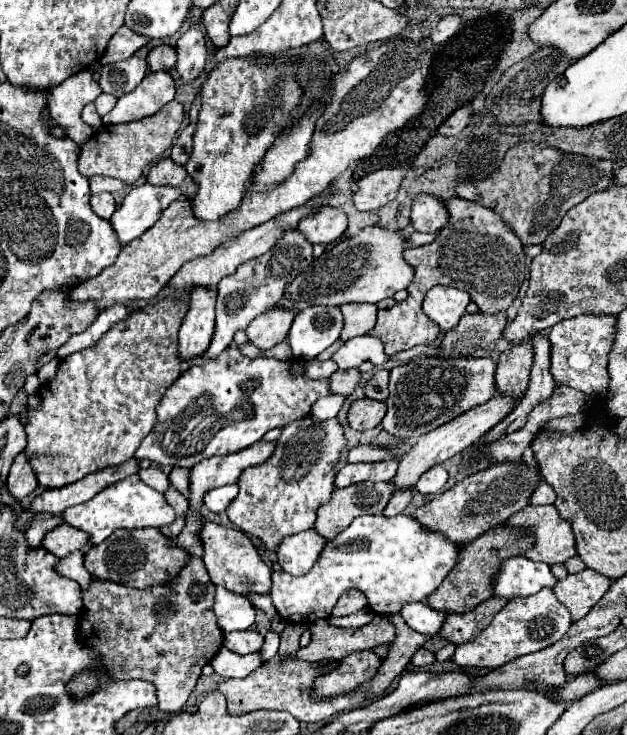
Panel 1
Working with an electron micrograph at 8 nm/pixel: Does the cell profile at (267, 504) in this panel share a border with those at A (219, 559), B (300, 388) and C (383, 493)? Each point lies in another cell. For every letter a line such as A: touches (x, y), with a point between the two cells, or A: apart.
A: touches (246, 533)
B: touches (296, 419)
C: touches (319, 507)

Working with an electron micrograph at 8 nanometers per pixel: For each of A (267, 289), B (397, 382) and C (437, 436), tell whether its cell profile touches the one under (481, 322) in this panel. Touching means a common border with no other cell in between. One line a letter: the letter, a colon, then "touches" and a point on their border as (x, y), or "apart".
A: apart
B: touches (453, 358)
C: apart

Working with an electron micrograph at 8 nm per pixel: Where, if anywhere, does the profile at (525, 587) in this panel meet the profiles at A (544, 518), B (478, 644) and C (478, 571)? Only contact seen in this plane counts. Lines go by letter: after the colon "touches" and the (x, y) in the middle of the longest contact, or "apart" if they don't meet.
A: touches (536, 560)
B: touches (530, 595)
C: touches (498, 569)

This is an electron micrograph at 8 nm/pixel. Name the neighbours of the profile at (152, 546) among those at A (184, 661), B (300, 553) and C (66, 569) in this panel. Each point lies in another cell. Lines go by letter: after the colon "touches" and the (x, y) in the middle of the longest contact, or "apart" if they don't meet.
A: touches (147, 588)
B: apart
C: touches (85, 566)

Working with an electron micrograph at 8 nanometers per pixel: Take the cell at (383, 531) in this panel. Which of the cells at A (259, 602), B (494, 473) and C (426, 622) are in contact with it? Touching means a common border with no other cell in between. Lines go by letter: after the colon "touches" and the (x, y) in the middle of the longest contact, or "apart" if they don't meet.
A: touches (273, 603)
B: touches (436, 531)
C: touches (409, 602)

